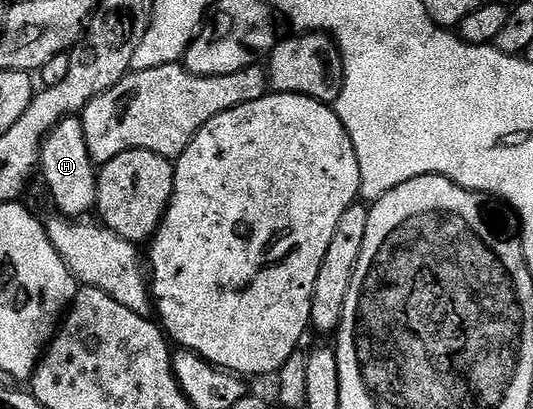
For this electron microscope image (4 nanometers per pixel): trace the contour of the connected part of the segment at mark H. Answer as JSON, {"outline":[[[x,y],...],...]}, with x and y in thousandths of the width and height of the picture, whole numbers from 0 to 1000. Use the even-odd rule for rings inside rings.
{"outline":[[[150,289],[114,291],[88,323],[77,355],[73,438],[84,445],[99,496],[122,531],[159,531],[182,504],[182,421],[163,345],[156,335]]]}

